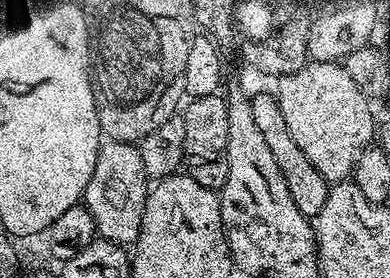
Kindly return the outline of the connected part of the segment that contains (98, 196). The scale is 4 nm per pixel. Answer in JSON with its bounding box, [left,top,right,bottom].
[83,139,150,247]

